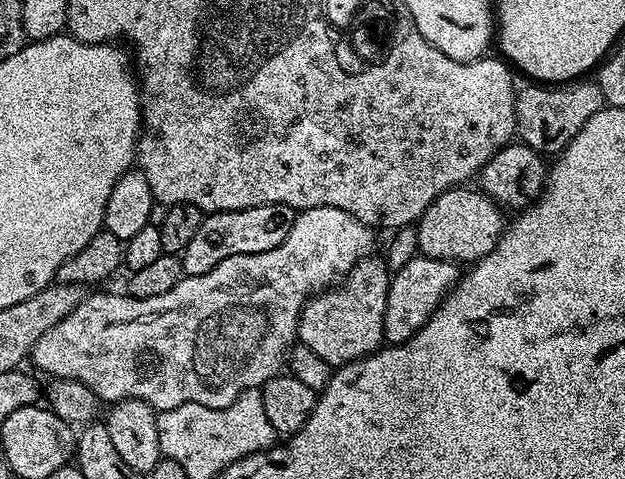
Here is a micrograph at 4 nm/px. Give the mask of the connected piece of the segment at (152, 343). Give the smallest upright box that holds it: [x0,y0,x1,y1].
[30,206,373,413]

